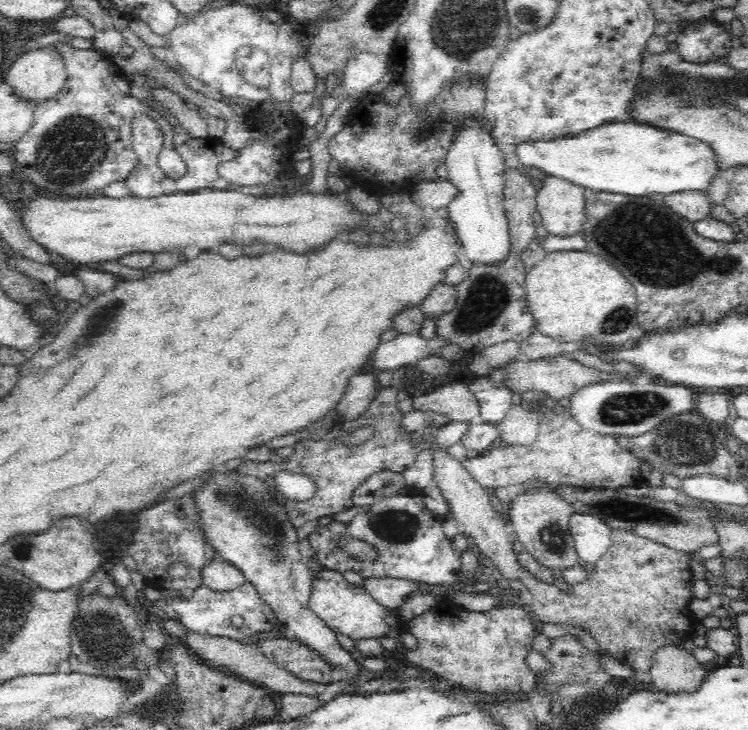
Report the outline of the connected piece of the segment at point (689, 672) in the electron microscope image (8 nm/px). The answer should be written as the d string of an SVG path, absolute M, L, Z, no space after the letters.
M681 647L658 649L647 675L655 690L664 694L694 694L704 682L707 671L693 655Z

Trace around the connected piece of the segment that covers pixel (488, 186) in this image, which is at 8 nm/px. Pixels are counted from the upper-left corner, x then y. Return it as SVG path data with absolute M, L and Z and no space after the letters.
M466 123L450 145L445 164L449 181L459 188L459 195L447 206L457 238L473 264L497 267L505 262L511 245L509 224L502 206L505 168L502 151L491 133L478 127L478 123Z

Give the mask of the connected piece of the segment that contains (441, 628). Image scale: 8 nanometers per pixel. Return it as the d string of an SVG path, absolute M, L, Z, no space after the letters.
M447 600L415 616L407 627L417 638L417 646L405 648L403 660L460 684L462 690L476 690L480 694L523 694L537 686L536 674L528 669L524 656L526 650L533 650L539 627L523 606L504 604L487 612L473 612Z

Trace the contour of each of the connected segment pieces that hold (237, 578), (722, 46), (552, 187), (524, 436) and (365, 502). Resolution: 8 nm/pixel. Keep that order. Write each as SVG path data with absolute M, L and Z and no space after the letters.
M218 557L208 561L206 566L202 566L200 576L204 586L218 592L234 590L240 584L246 583L238 568Z
M711 18L679 31L677 36L677 52L694 64L716 63L732 49L732 39L724 25Z
M550 175L545 176L542 182L542 186L537 189L537 210L547 234L564 238L580 233L582 224L586 222L586 213L583 210L585 188Z
M524 404L512 405L502 422L498 424L503 444L532 445L539 434L541 411L538 405L531 408Z
M382 471L369 476L351 495L351 506L365 507L376 504L380 498L390 496L405 487L403 473Z

